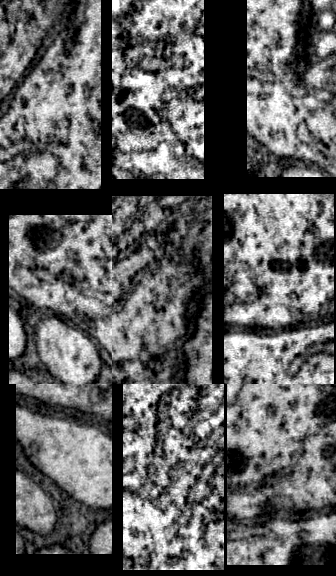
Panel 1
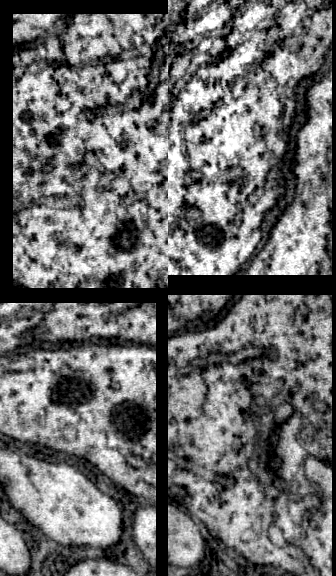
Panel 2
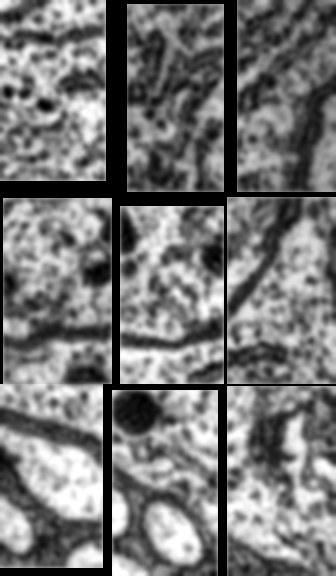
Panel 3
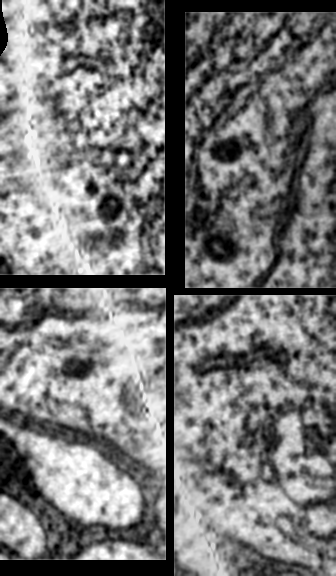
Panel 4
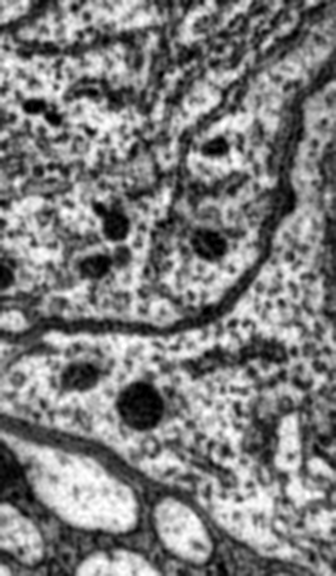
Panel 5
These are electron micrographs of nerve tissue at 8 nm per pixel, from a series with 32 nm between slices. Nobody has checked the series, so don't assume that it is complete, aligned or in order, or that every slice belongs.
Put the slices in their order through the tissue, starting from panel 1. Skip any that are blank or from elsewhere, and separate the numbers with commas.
1, 2, 3, 5, 4

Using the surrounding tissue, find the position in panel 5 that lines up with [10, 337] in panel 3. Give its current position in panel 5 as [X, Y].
[8, 332]

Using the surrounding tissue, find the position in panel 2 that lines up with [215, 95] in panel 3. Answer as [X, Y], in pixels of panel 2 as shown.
[196, 79]

